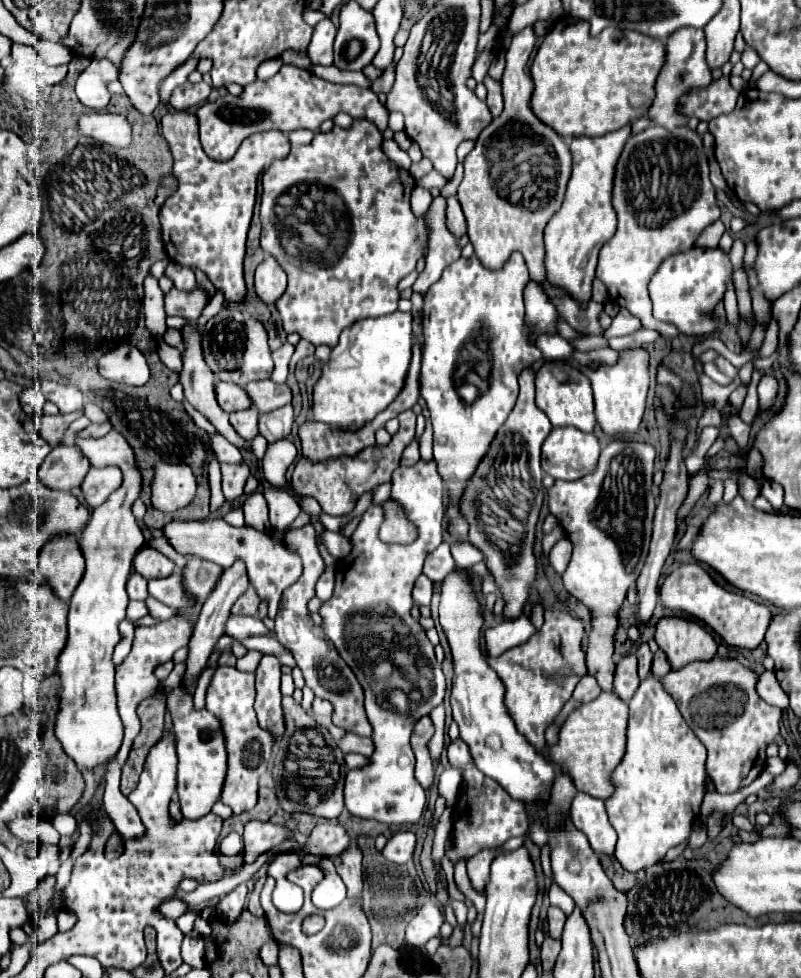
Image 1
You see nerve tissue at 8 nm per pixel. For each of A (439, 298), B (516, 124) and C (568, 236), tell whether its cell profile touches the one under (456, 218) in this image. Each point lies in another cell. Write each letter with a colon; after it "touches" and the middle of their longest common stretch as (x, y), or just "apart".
A: apart
B: touches (463, 213)
C: apart

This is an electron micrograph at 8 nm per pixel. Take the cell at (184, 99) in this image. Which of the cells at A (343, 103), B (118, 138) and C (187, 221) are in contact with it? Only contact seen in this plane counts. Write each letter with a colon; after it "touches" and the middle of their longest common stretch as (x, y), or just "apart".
A: touches (201, 104)
B: apart
C: touches (181, 110)

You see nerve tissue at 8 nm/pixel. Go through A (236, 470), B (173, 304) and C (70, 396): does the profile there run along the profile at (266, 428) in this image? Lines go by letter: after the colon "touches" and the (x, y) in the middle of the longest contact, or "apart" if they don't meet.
A: apart
B: apart
C: apart

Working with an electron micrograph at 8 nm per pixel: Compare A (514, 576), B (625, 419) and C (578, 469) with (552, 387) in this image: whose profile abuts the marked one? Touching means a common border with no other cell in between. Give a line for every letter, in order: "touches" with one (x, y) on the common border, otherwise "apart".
A: touches (537, 405)
B: touches (592, 393)
C: touches (573, 427)

